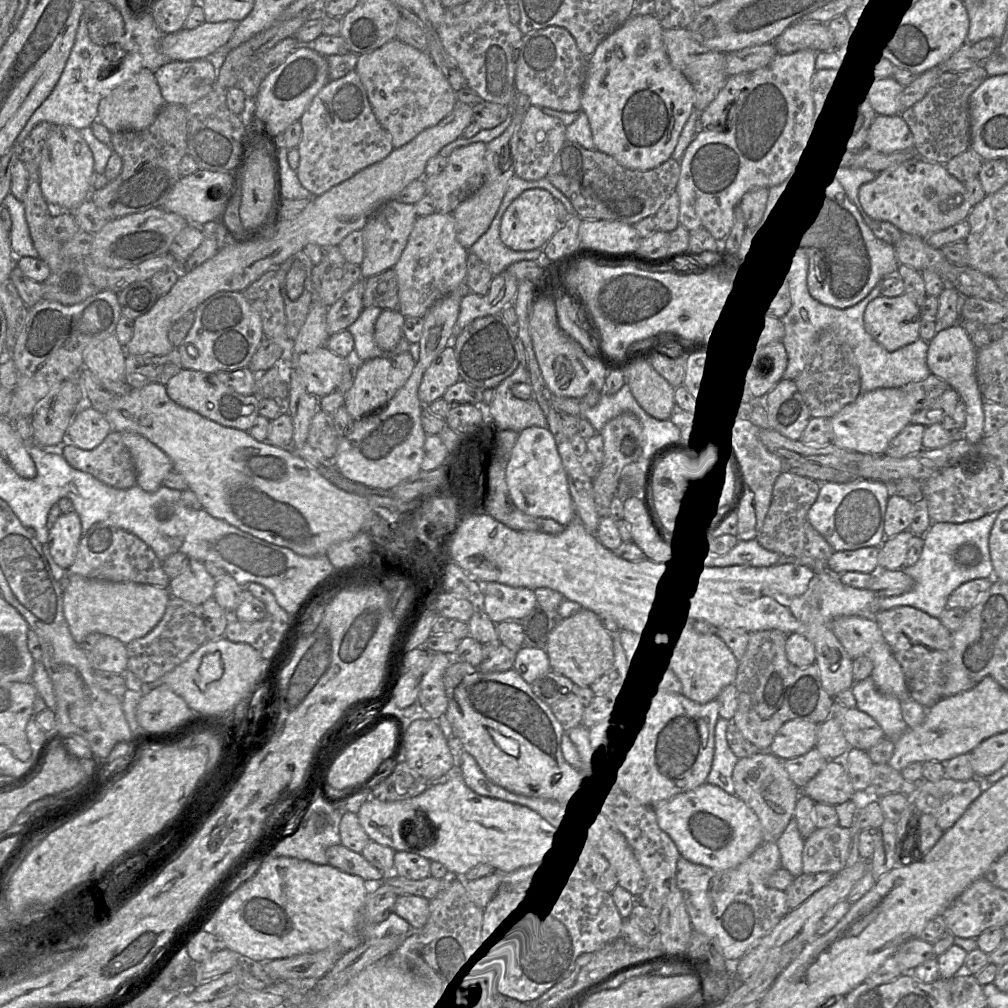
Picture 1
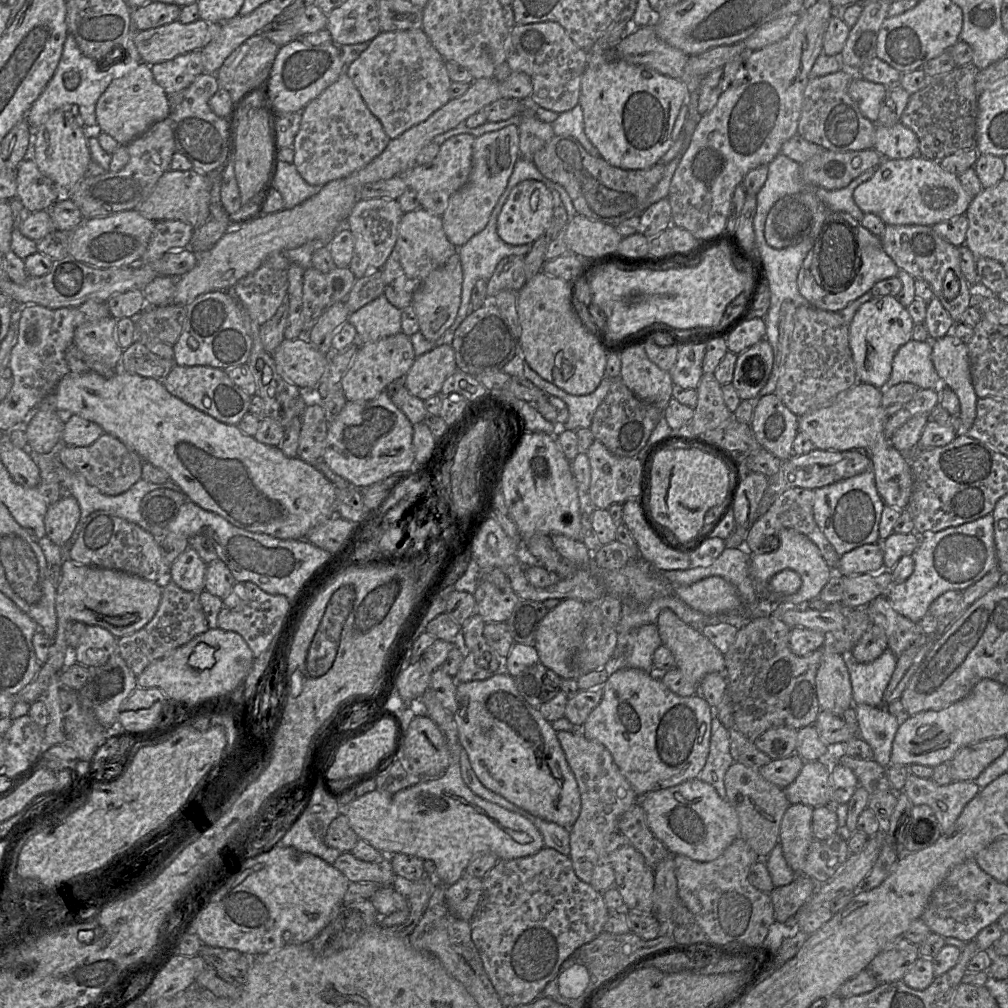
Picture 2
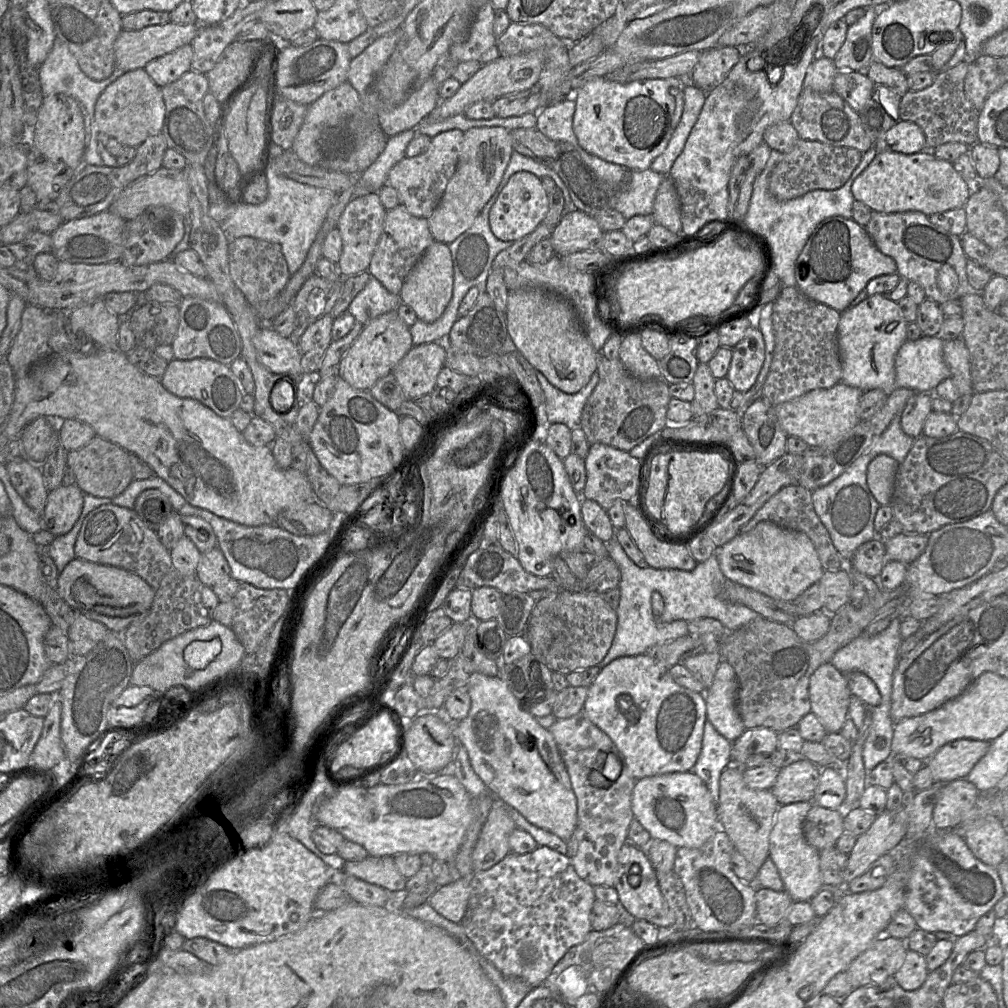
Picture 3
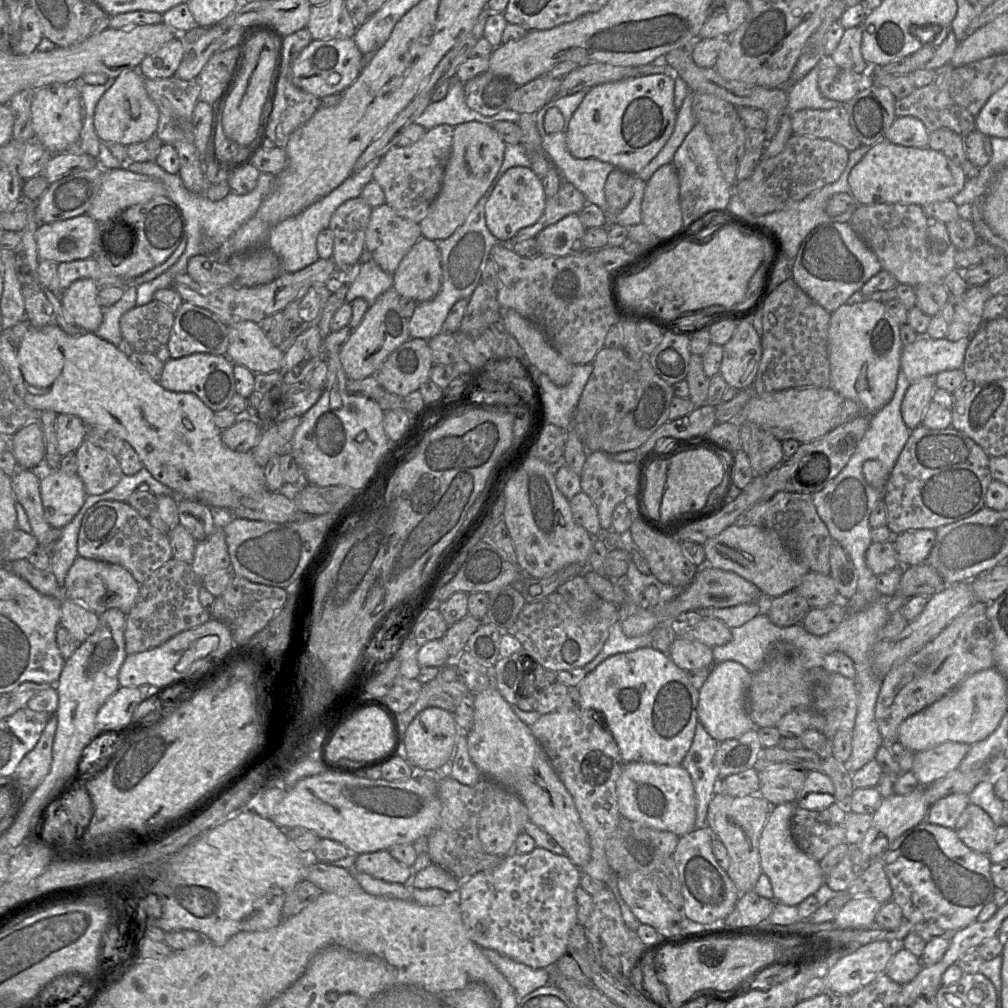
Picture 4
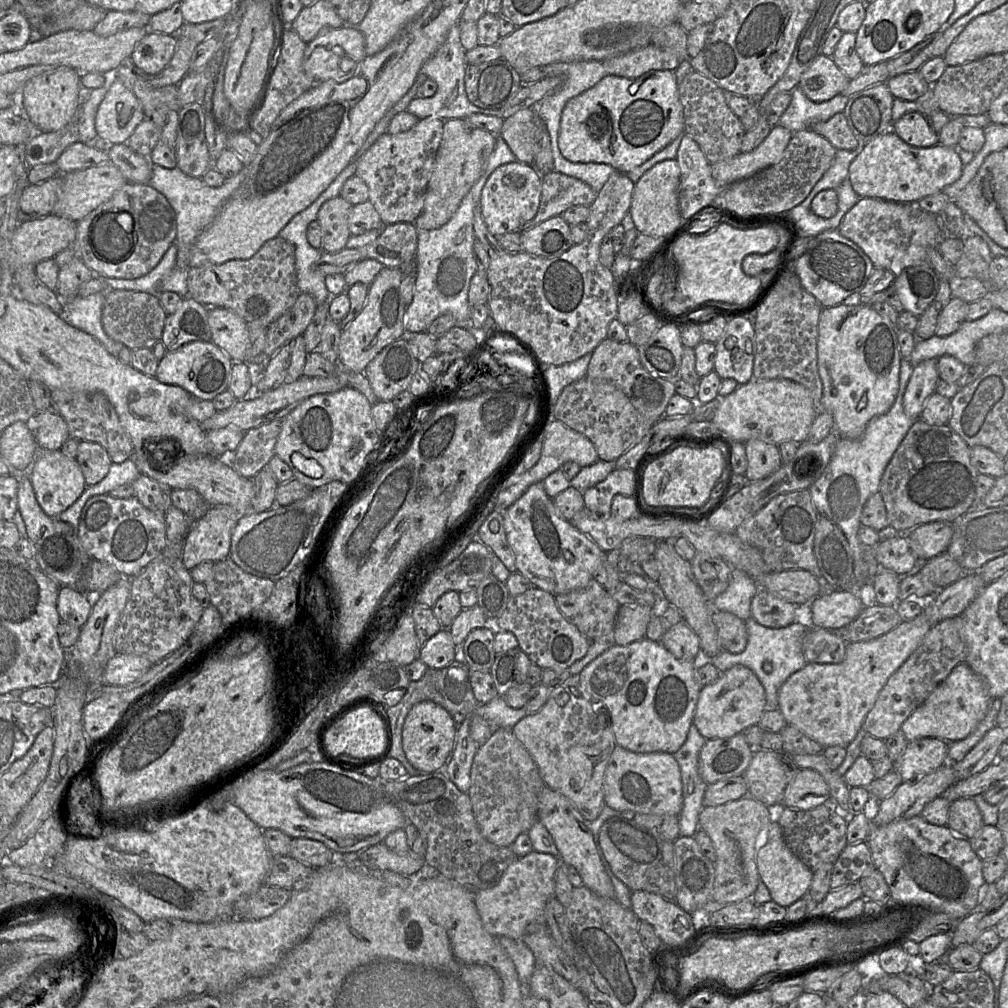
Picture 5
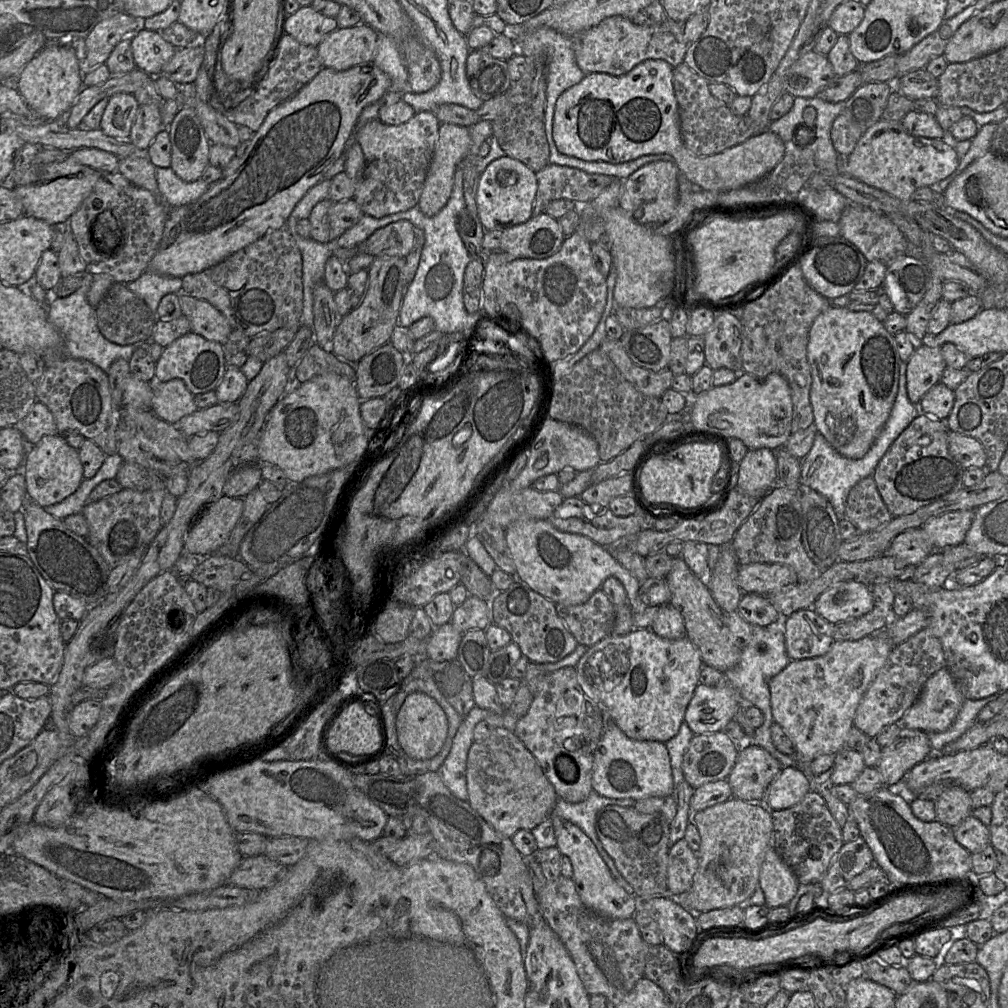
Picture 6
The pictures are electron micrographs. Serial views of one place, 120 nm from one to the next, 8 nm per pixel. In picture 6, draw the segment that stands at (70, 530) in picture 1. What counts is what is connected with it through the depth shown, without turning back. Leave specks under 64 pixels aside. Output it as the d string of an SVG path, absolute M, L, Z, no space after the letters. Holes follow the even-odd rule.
M48 435L34 446L29 446L22 472L26 482L28 499L41 507L47 507L63 501L72 495L84 480L83 465L77 449L70 446L63 435Z

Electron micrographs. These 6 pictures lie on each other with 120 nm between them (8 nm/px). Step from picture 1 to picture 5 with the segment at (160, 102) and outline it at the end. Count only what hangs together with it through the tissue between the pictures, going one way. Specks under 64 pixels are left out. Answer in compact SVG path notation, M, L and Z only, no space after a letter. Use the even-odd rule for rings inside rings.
M113 77L113 83L101 102L96 114L96 130L99 137L113 144L127 144L135 128L145 119L143 106L124 83Z

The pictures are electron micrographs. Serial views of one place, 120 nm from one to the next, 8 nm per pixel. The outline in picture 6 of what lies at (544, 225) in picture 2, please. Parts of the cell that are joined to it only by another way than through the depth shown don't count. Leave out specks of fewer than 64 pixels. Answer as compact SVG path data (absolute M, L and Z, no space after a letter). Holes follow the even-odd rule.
M506 155L492 161L480 175L476 194L478 218L484 229L504 230L528 221L537 188L536 173L521 161Z

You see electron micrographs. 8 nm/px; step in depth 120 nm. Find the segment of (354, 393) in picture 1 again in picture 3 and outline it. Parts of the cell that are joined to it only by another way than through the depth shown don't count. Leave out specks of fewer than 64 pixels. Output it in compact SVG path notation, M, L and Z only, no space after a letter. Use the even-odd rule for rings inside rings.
M397 310L387 312L364 325L342 358L338 366L338 376L355 389L369 390L380 378L391 373L413 346L410 327L400 318Z

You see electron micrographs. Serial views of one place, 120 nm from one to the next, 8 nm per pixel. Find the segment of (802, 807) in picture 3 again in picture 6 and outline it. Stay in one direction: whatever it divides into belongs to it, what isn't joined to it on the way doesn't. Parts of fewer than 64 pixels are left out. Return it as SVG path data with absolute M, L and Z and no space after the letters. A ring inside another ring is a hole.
M775 848L769 849L760 867L759 886L764 892L765 905L775 908L787 905L796 895L800 883Z

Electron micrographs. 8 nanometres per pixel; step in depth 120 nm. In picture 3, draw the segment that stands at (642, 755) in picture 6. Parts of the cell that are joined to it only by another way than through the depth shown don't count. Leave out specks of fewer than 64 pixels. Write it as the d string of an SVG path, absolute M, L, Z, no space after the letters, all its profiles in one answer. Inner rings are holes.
M691 771L637 780L632 794L632 811L652 838L667 841L677 848L699 848L720 830L717 804L705 782Z

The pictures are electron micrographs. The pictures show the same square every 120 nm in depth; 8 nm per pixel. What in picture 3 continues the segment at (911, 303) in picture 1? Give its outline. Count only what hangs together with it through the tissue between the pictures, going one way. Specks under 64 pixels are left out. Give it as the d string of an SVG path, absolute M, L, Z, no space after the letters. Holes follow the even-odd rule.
M874 294L855 307L841 312L837 336L842 364L842 383L861 391L881 389L888 395L895 389L895 357L907 340L908 322L897 302L886 295Z

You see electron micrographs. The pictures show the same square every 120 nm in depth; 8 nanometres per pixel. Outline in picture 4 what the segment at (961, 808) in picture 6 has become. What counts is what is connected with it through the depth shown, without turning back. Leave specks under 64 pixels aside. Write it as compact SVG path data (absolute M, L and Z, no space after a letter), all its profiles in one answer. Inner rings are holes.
M969 803L960 814L955 832L970 849L988 855L992 849L997 825L981 807Z

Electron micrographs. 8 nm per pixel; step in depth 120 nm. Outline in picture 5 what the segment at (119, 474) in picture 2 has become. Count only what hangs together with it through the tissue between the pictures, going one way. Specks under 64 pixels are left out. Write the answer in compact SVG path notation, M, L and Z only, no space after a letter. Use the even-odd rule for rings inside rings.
M90 441L79 442L76 460L82 470L86 486L99 483L108 474L113 463L103 446Z

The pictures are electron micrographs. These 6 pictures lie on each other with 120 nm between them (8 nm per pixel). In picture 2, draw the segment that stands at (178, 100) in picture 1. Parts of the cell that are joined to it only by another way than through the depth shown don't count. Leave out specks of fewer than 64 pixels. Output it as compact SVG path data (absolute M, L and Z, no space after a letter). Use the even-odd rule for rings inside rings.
M192 51L150 66L154 80L167 95L187 88L204 73L201 51Z

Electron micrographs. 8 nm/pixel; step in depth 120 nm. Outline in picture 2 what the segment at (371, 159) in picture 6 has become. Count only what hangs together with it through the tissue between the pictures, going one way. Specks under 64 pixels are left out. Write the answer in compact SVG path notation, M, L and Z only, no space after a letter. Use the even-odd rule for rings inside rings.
M459 134L446 140L437 156L426 165L416 164L402 175L408 189L417 193L421 208L430 214L441 217L445 212L450 197L460 190L468 181L472 167L472 150L475 137L470 134Z

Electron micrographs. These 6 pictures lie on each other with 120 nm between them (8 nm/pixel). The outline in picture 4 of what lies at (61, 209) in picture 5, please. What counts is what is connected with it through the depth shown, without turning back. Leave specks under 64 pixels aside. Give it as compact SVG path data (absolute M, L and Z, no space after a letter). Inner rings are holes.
M124 167L105 169L102 175L100 192L86 214L97 222L105 221L130 206L148 202L158 196L166 196L166 190L162 183L156 179L144 174L134 173Z

